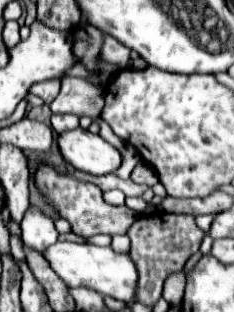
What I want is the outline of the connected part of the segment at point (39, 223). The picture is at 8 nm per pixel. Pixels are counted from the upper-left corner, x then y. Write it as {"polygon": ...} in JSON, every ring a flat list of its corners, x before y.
{"polygon":[[34,206,26,210,20,228,22,228,22,242,40,254,44,254,54,242,58,242,58,230,54,228,54,220,44,216]]}

